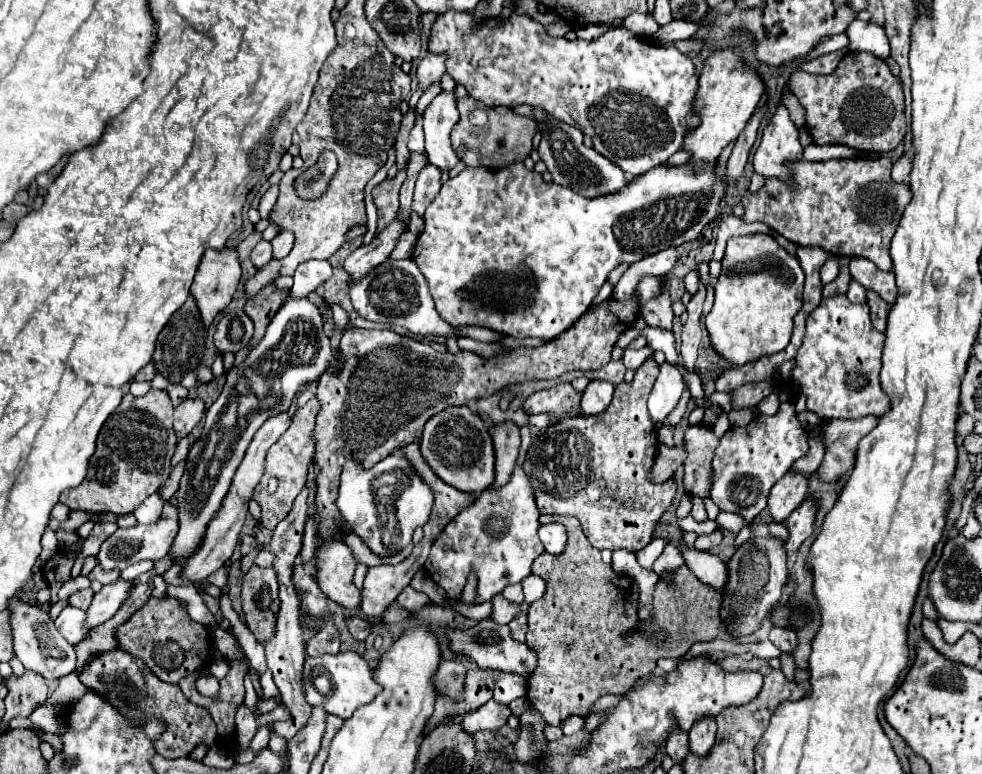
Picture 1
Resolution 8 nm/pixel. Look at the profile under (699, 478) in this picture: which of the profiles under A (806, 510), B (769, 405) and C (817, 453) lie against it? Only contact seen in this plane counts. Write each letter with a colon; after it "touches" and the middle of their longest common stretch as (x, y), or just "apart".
A: apart
B: apart
C: apart

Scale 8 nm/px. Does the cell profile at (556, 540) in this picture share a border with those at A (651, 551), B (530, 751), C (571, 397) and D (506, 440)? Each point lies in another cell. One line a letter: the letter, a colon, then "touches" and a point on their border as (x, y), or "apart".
A: apart
B: apart
C: apart
D: apart

